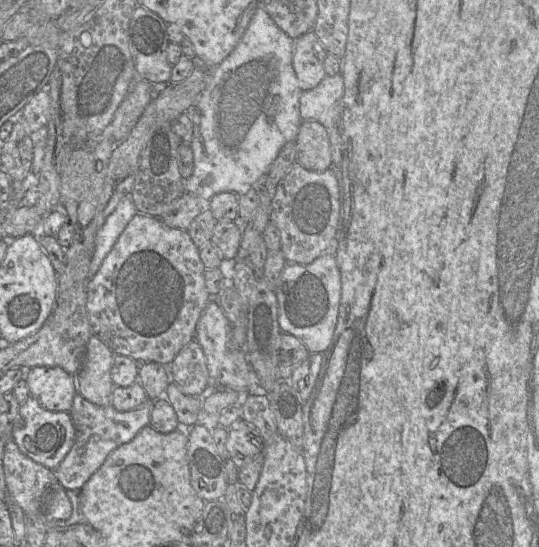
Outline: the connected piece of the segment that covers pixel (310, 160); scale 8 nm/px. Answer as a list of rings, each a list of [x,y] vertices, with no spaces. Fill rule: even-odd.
[[[302,121],[296,139],[296,162],[309,171],[323,172],[332,166],[329,135],[317,121]]]

